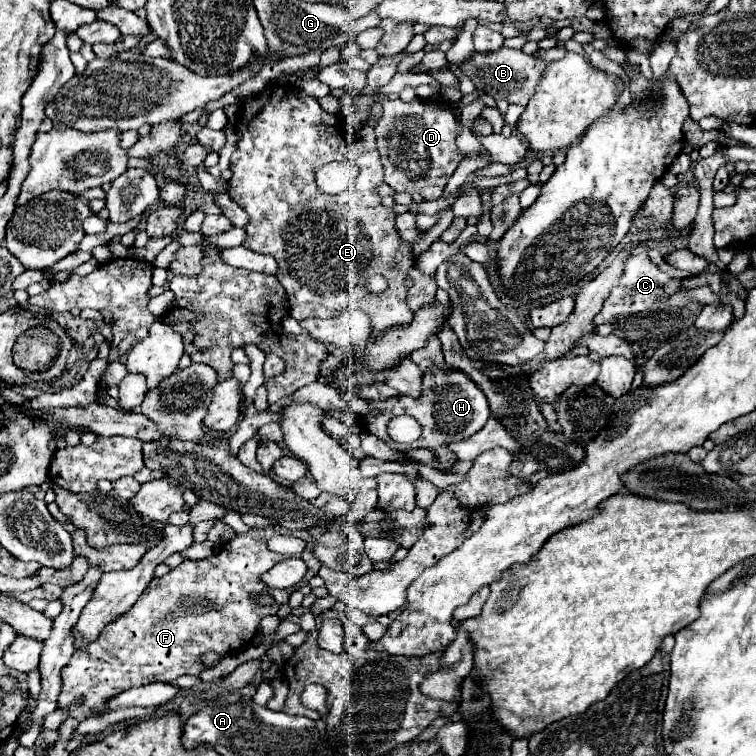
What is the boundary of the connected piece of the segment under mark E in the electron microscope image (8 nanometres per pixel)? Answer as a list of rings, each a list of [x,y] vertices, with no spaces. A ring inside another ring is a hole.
[[[269,87],[265,89],[261,95],[257,97],[251,97],[245,101],[243,105],[243,121],[239,121],[239,133],[241,133],[241,139],[231,155],[231,169],[233,169],[233,177],[229,181],[229,197],[245,209],[245,213],[249,215],[249,223],[245,227],[247,231],[247,237],[243,241],[243,247],[255,251],[255,253],[265,253],[265,255],[271,255],[275,257],[277,265],[279,265],[279,271],[277,271],[277,279],[279,283],[285,287],[287,291],[287,297],[289,297],[289,307],[291,307],[291,317],[297,319],[297,321],[303,321],[307,317],[335,317],[335,313],[339,313],[339,309],[361,309],[361,311],[367,311],[369,317],[371,317],[371,323],[373,323],[373,335],[375,333],[383,333],[383,329],[389,329],[391,325],[405,325],[407,321],[411,321],[413,313],[411,309],[407,307],[407,291],[409,287],[405,285],[405,279],[409,279],[409,269],[413,269],[413,257],[411,257],[411,251],[413,251],[413,245],[405,245],[401,243],[399,239],[399,233],[397,233],[397,227],[395,227],[395,217],[397,213],[393,209],[387,209],[381,205],[381,199],[377,199],[373,195],[371,189],[355,189],[355,193],[351,195],[327,195],[327,193],[321,193],[317,183],[315,183],[315,171],[325,165],[325,163],[331,163],[331,161],[343,161],[343,149],[347,147],[347,141],[343,139],[343,133],[339,131],[337,127],[337,117],[333,115],[327,115],[319,101],[315,97],[301,97],[297,95],[297,91],[293,91],[291,87]],[[373,275],[383,275],[389,283],[389,287],[383,291],[383,293],[369,293],[365,289],[367,281],[373,277]]]

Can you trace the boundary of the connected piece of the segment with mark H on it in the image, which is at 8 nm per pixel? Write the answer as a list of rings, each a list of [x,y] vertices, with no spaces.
[[[433,369],[433,373],[427,373],[423,379],[423,395],[419,399],[413,397],[395,397],[395,399],[385,399],[385,401],[377,401],[371,403],[373,407],[381,409],[383,413],[379,417],[365,417],[365,429],[373,435],[377,435],[379,439],[391,443],[391,437],[387,435],[387,423],[393,417],[399,415],[409,415],[413,419],[417,419],[423,427],[423,433],[419,437],[419,441],[411,443],[411,449],[429,449],[433,451],[433,455],[437,457],[437,465],[435,469],[443,471],[443,473],[453,473],[453,465],[457,463],[457,459],[453,457],[449,443],[453,441],[463,441],[465,437],[471,437],[471,433],[477,433],[479,429],[485,427],[487,419],[491,417],[487,399],[483,397],[483,391],[479,387],[473,385],[473,381],[459,371],[453,369]]]

